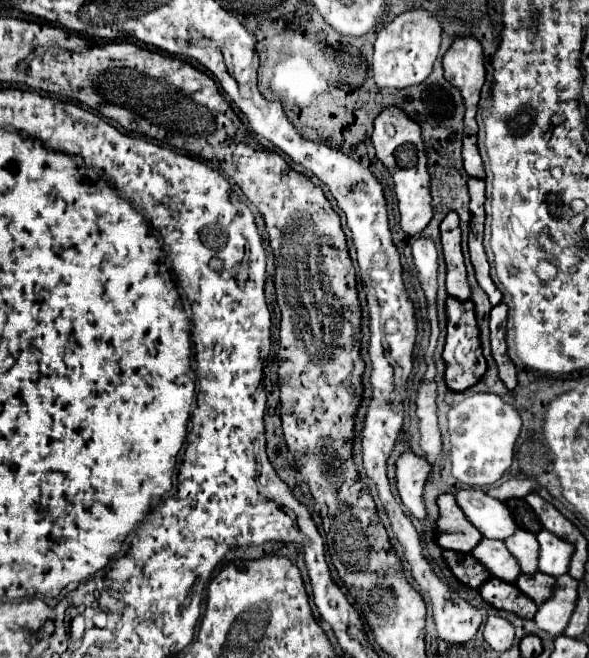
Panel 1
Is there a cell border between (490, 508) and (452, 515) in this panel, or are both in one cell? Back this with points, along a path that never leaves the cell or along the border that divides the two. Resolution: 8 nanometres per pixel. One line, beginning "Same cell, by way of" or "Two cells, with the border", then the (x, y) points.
Two cells, with the border (454, 494), (455, 499), (457, 500), (459, 507), (461, 508), (461, 511), (463, 511), (465, 517), (467, 517), (467, 519), (481, 532), (482, 538)

